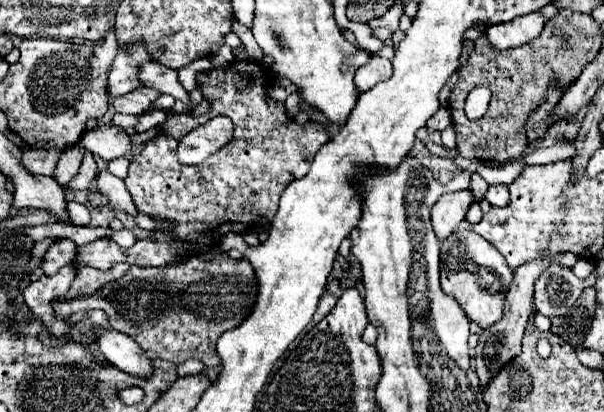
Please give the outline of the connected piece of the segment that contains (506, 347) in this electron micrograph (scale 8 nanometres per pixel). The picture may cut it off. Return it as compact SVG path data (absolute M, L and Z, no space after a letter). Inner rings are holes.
M565 251L565 253L555 253L555 255L545 255L545 257L531 259L531 261L523 263L523 267L515 269L511 287L509 287L507 297L505 297L503 317L497 323L493 323L493 327L483 329L483 333L479 335L479 345L475 349L475 353L477 353L475 359L477 359L477 375L479 375L479 381L481 381L481 387L485 387L489 383L489 379L505 363L509 363L513 357L517 357L521 353L521 339L523 339L523 333L525 333L525 325L527 325L529 315L533 313L533 287L535 287L535 281L541 277L541 271L545 271L545 267L549 267L549 265L563 265L563 267L571 269L577 263L577 259L579 259L577 255Z

